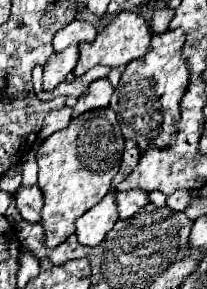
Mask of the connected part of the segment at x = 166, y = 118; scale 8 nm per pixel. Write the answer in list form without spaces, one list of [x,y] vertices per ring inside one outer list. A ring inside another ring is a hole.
[[[166,30],[162,38],[152,38],[150,52],[126,66],[120,84],[114,88],[110,108],[116,112],[126,138],[140,140],[140,150],[166,148],[174,140],[174,132],[180,118],[180,100],[186,92],[190,72],[188,62],[182,58],[184,30]]]

